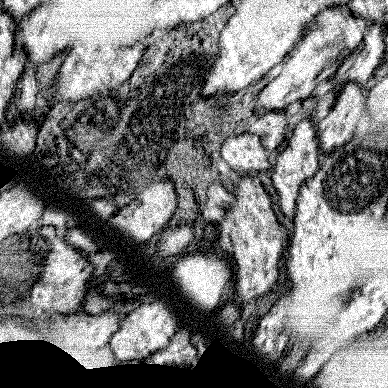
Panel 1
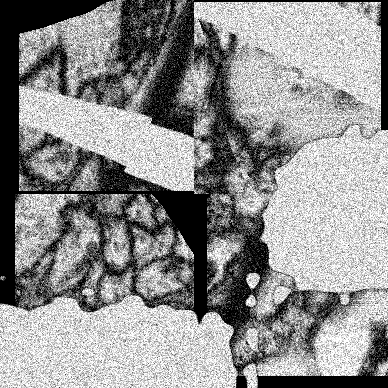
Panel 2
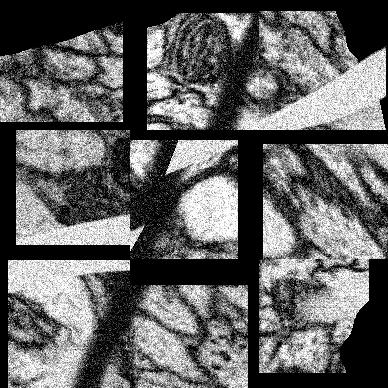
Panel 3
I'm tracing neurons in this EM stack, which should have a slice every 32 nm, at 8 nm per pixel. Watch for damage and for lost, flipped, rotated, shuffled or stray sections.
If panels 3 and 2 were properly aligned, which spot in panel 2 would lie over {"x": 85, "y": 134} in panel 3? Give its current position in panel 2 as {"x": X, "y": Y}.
{"x": 40, "y": 244}

